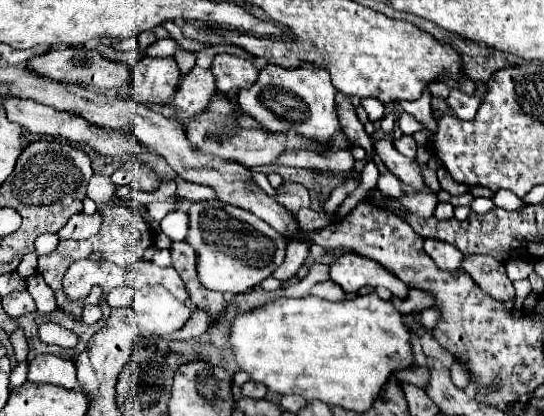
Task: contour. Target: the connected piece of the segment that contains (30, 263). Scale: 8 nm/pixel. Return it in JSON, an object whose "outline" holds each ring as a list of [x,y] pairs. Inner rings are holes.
{"outline":[[[27,254],[27,256],[21,260],[17,272],[19,272],[21,276],[33,276],[33,274],[37,272],[37,254]]]}

